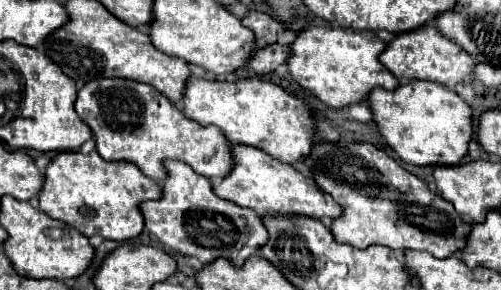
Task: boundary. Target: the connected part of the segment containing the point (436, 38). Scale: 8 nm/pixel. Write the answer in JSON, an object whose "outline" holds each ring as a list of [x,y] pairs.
{"outline":[[[433,23],[423,25],[421,29],[415,29],[411,33],[401,33],[397,35],[387,49],[381,53],[381,63],[397,77],[397,79],[423,79],[423,81],[433,81],[439,85],[445,85],[453,89],[459,83],[465,83],[473,79],[473,67],[477,61],[465,53],[463,47],[455,45],[451,39],[447,39]]]}

